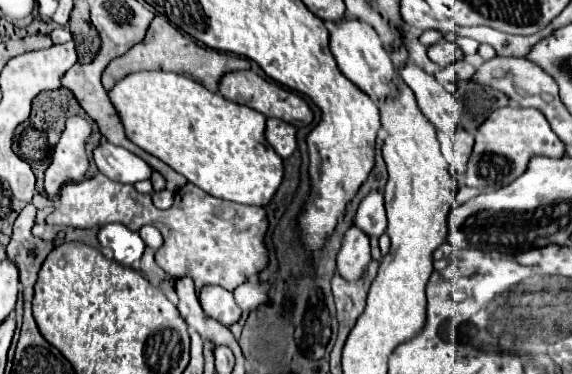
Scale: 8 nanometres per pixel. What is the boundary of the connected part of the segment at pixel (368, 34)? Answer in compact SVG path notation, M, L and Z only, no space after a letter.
M344 18L342 22L328 24L328 30L330 30L330 50L336 58L340 72L344 72L348 80L352 80L360 90L372 96L372 100L386 98L396 90L396 84L394 84L396 68L390 60L390 54L384 50L382 40L378 38L376 30L370 24L358 18L350 18L350 20Z

